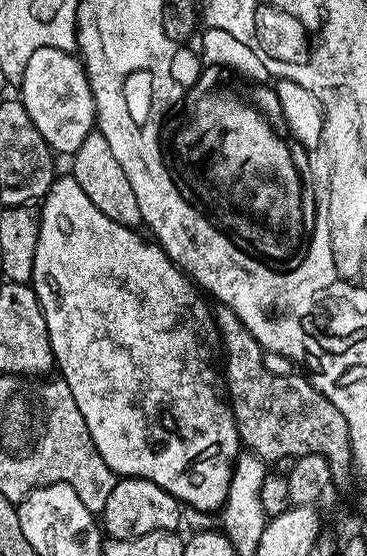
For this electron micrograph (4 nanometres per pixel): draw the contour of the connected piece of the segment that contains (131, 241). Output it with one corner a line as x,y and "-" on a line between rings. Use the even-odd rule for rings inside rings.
70,175
56,176
55,182
52,183
51,189
47,196
41,201
41,220
39,223
39,238
37,239
37,255
33,255
33,275
30,284
35,290
39,305
43,309
45,315
45,327
49,331
49,343
53,347
53,355
55,356
55,364
57,366
58,376
69,387
69,391
73,391
73,399
77,399
77,408
81,411
81,416
85,418
85,427
89,427
89,435
93,435
93,443
97,447
97,451
101,451
101,459
105,459
107,466
112,469
120,478
124,477
140,477
141,479
149,479
153,483
157,483
157,487
161,487
165,491
169,491
169,495
173,495
176,501
184,506
191,506
199,509
201,512
210,514
213,509
215,511
222,510
223,504
227,502
227,494
231,492
231,471
235,468
235,459
241,452
241,442
239,440
239,432
235,426
235,416
231,413
231,406
228,398
225,396
224,390
220,388
221,373
211,366
211,348
217,345
217,330
215,327
215,318
213,316
212,306
207,306
204,294
200,292
194,281
187,276
184,270
180,269
174,261
168,257
166,251
159,246
158,243
152,243
150,240
142,241
138,237
136,230
129,225
121,223
113,223
113,219
109,219
109,215
101,215
101,211
97,211
97,207
93,204
93,199
89,199
89,195
85,195
85,191
81,191
81,183
77,183
77,179

